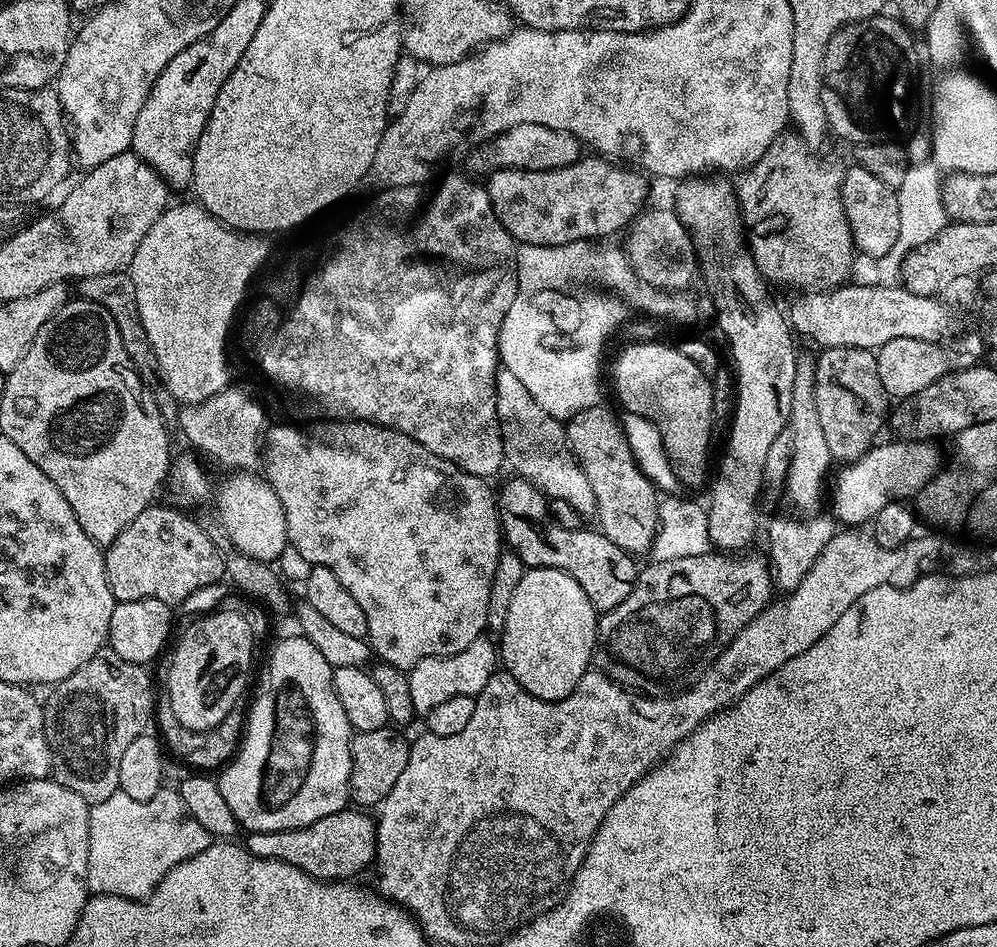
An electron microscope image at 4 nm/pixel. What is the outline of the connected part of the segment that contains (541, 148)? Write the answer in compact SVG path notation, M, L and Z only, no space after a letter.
M526 122L522 126L510 126L502 134L490 138L486 143L467 153L466 161L476 172L491 174L499 168L517 168L531 172L545 172L555 168L565 168L579 160L582 145L576 137L562 130L550 130L550 126L534 126L534 122Z

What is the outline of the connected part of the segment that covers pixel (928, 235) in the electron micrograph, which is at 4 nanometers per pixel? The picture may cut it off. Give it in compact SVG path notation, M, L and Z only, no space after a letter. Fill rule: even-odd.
M931 131L914 132L907 137L908 142L906 141L908 153L906 176L900 188L895 189L898 198L898 238L895 239L894 246L886 254L874 260L874 266L876 266L874 280L878 284L895 285L900 280L904 259L918 246L934 239L950 222L944 209L942 169L938 167L932 156Z

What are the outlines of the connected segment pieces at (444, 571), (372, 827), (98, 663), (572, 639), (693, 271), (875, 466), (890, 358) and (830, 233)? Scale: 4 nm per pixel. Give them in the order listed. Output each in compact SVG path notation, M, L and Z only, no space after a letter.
M346 420L343 422L312 422L307 425L309 428L299 428L296 424L276 424L267 429L266 435L262 440L262 475L268 484L274 490L274 494L278 494L278 502L282 502L282 510L286 514L286 530L288 531L288 543L297 548L298 553L310 564L318 566L326 566L326 570L334 570L338 582L342 582L342 586L346 586L346 590L350 590L350 595L358 601L358 606L362 606L363 612L366 614L366 626L368 627L367 641L371 651L376 652L383 663L410 670L418 662L422 662L422 658L430 658L431 656L453 656L462 650L466 650L466 646L470 646L470 642L474 642L479 636L485 635L488 628L488 607L490 606L490 586L494 582L494 569L498 567L498 558L502 551L502 529L500 526L500 510L498 507L498 496L491 488L489 481L483 476L475 476L466 470L462 470L458 466L454 466L454 462L446 462L446 458L438 458L438 454L430 454L430 450L426 450L426 446L422 446L418 442L414 442L414 438L410 438L406 434L402 434L393 428L383 428L381 424L371 424L368 420Z
M345 810L318 818L309 828L291 828L281 832L248 832L246 847L250 854L267 860L281 860L298 866L316 880L344 882L356 878L376 859L376 820L364 810Z
M105 646L101 648L98 654L94 654L94 658L90 658L90 662L78 666L78 670L74 670L74 674L70 674L70 678L60 681L51 689L52 692L46 699L44 704L44 729L46 730L46 742L50 750L50 758L52 759L51 779L57 780L62 786L66 786L66 790L74 790L74 794L78 794L90 806L98 802L106 802L106 798L110 798L110 794L120 791L120 767L122 766L122 754L126 754L126 746L130 746L130 742L134 742L134 738L145 735L144 728L154 716L154 703L152 704L152 680L148 677L149 669L142 664L134 662L126 662L126 658L118 658L118 654L114 654L111 648Z
M529 568L525 571L522 582L514 589L514 599L510 602L510 614L498 639L498 656L502 661L503 671L510 673L514 682L522 686L534 698L543 700L561 700L570 695L578 682L590 670L592 654L596 651L596 626L598 613L586 598L586 590L557 568Z
M671 207L656 208L653 212L648 210L637 216L627 236L626 251L628 253L628 261L633 270L636 271L636 276L639 280L643 280L651 288L661 290L691 289L692 279L695 276L697 279L698 276L698 252L694 247L692 237L689 236L688 231L684 228L684 223L677 218L675 211Z
M893 439L893 444L877 443L868 449L862 458L852 464L845 464L836 476L836 485L830 488L830 512L837 521L841 520L844 526L864 526L875 520L876 516L887 504L908 502L915 498L921 490L936 477L942 467L940 452L935 448L935 443L927 440L902 440Z
M894 338L876 350L878 378L882 381L883 390L890 398L901 400L915 396L931 382L944 377L946 373L972 369L981 361L981 353L954 348L951 351L945 345L935 341L916 338Z
M785 130L739 177L735 185L736 199L740 202L740 219L746 233L746 248L752 253L758 270L769 285L785 284L796 290L812 290L817 286L837 283L836 268L848 268L852 264L854 247L852 231L842 206L842 182L845 165L828 156L815 156L810 145L795 130Z

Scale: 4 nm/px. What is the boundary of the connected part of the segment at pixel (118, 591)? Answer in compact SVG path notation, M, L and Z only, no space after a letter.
M153 506L142 510L104 552L106 578L117 602L158 598L179 606L195 592L225 579L224 557L216 541L176 508Z

